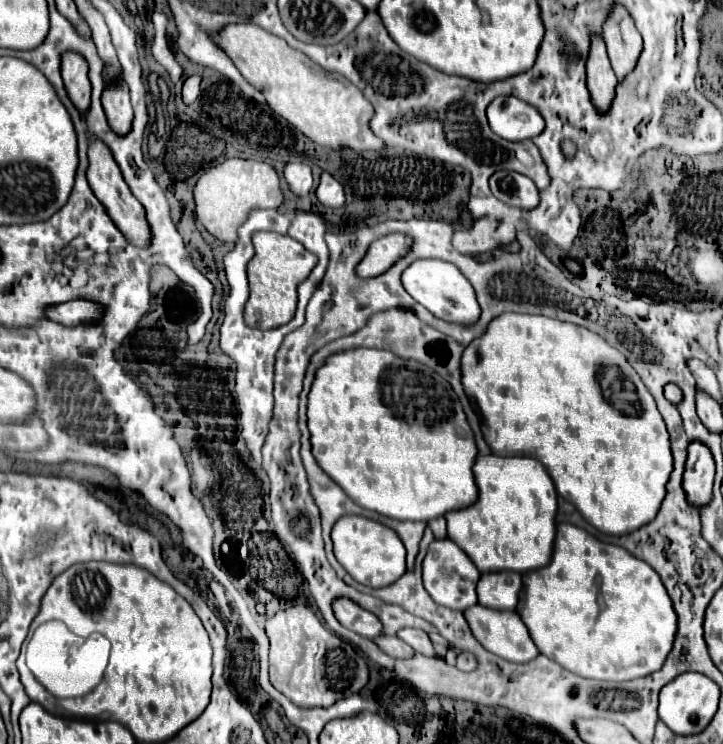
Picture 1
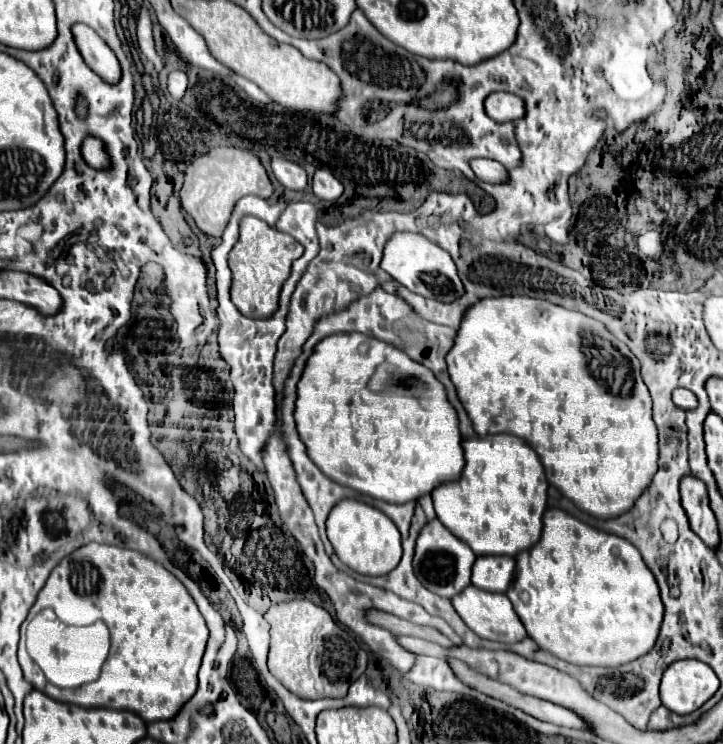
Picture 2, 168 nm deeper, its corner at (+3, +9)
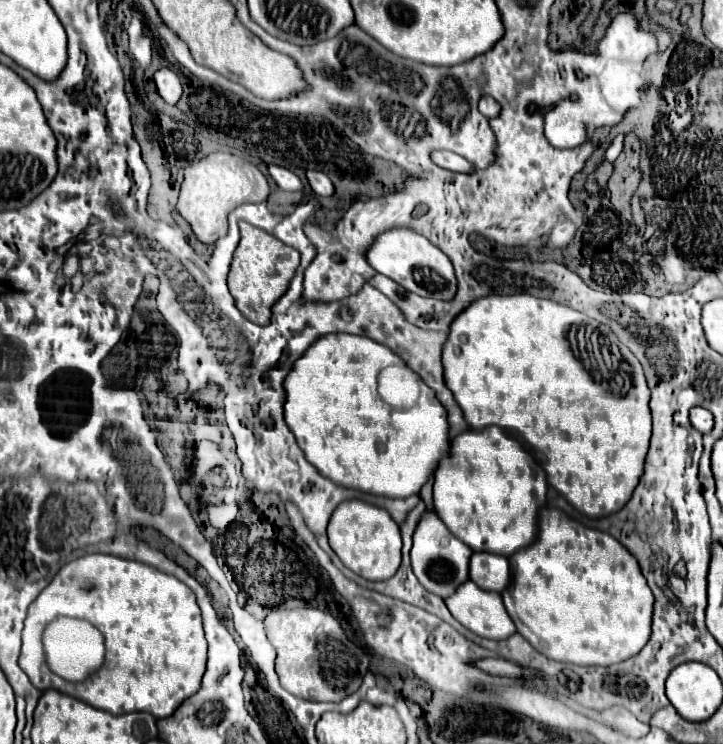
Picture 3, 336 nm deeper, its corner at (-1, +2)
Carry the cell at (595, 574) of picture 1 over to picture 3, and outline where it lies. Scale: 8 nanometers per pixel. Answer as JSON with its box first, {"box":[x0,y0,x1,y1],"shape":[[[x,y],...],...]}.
{"box":[502,507,654,665],"shape":[[[542,507],[538,511],[538,535],[528,547],[510,557],[512,581],[502,591],[504,607],[516,631],[542,655],[572,665],[614,665],[638,653],[650,639],[654,595],[640,573],[638,561],[612,535],[590,529],[564,511]]]}

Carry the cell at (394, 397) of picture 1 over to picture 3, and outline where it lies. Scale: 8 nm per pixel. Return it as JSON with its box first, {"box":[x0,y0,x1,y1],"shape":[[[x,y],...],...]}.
{"box":[284,333,448,499],"shape":[[[330,333],[316,339],[304,355],[294,361],[290,373],[284,379],[284,419],[294,433],[298,447],[304,451],[306,459],[336,485],[358,489],[372,495],[402,499],[414,495],[428,481],[430,473],[436,471],[438,461],[448,455],[448,421],[446,409],[436,399],[428,385],[420,385],[418,403],[412,409],[392,409],[378,397],[378,373],[388,365],[404,365],[404,361],[388,347],[360,335],[350,333]]]}

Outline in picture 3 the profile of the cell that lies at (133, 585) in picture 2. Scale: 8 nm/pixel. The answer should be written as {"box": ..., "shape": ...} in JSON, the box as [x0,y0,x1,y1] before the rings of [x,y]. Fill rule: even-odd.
{"box":[20,555,206,717],"shape":[[[84,555],[80,559],[74,559],[66,563],[52,583],[40,593],[40,597],[30,605],[28,617],[24,621],[24,633],[22,633],[22,653],[20,653],[20,667],[30,677],[32,685],[38,689],[54,687],[66,695],[72,695],[96,709],[122,715],[130,711],[146,711],[154,717],[170,717],[178,705],[194,695],[200,689],[200,679],[204,675],[206,667],[206,637],[202,631],[202,619],[200,619],[200,607],[196,603],[194,593],[182,585],[176,577],[170,577],[154,567],[148,567],[140,561],[130,561],[114,555]],[[56,617],[74,617],[88,623],[94,623],[94,627],[104,635],[106,639],[106,661],[102,667],[86,677],[80,683],[64,681],[56,673],[52,673],[46,665],[44,647],[42,647],[42,633],[50,621]]]}

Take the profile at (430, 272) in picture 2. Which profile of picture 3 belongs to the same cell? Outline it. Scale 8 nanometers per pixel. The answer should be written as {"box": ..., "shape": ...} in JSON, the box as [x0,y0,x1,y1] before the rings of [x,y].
{"box":[366,227,456,299],"shape":[[[394,227],[384,233],[380,233],[374,243],[366,251],[366,261],[382,275],[390,277],[404,289],[422,295],[422,297],[434,297],[434,299],[452,299],[456,293],[456,277],[454,267],[448,259],[448,255],[438,249],[430,239],[424,235],[408,229],[408,227]]]}

